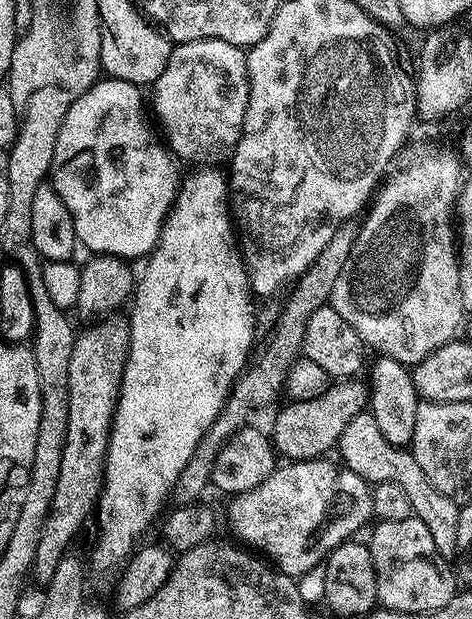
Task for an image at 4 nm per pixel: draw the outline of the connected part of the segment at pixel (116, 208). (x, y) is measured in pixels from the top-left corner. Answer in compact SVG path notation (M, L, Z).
M103 77L85 93L81 93L81 97L69 105L69 113L65 113L59 126L49 176L49 182L57 189L61 201L65 201L65 209L69 209L73 217L76 240L82 246L84 243L88 252L115 255L118 259L128 261L142 260L150 255L181 188L180 164L165 146L156 128L147 124L143 95L139 91L142 90L129 81Z

